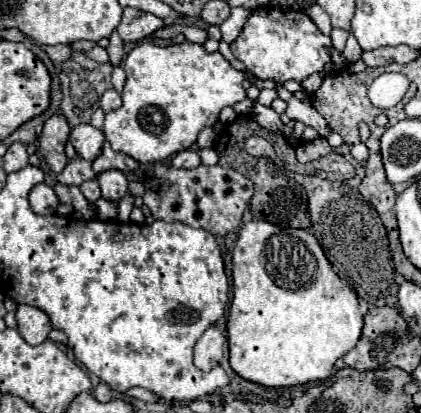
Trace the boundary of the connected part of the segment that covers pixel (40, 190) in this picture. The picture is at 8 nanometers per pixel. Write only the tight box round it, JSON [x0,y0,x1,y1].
[30,183,58,215]

